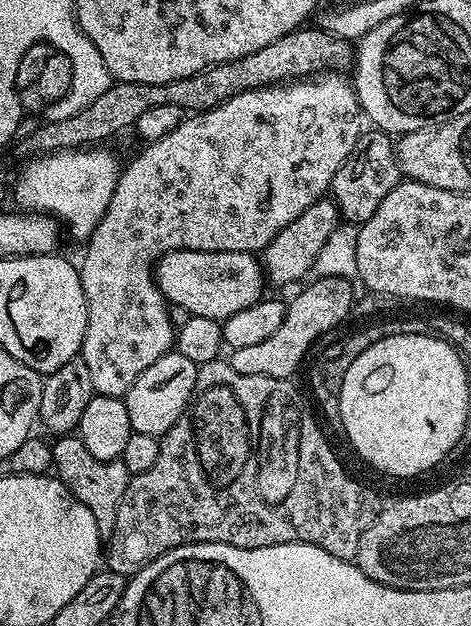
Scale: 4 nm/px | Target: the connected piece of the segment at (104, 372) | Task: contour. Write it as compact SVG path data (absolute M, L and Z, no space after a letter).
M320 72L302 80L241 92L237 96L225 100L225 104L221 104L217 108L201 110L184 117L183 122L177 124L177 128L173 128L173 132L169 132L169 136L156 142L146 143L142 147L144 150L128 166L126 163L122 167L117 180L117 188L113 192L113 200L109 200L109 208L105 208L105 216L101 216L97 228L91 233L91 237L86 239L87 251L83 254L83 263L80 261L77 266L87 305L87 327L83 337L81 357L89 368L89 380L93 380L95 394L123 398L127 389L137 380L137 376L141 376L141 372L145 372L145 368L149 368L149 364L161 360L161 356L172 353L173 347L176 345L177 326L174 321L171 323L170 312L172 313L172 311L169 309L167 299L159 291L153 273L153 264L158 263L163 255L168 254L170 250L262 252L277 236L277 232L281 232L281 228L293 224L293 220L297 220L297 216L301 216L301 212L305 212L314 202L318 202L330 191L333 176L337 176L337 168L341 168L341 164L345 164L349 152L353 152L360 134L364 133L365 130L359 100L355 96L355 87L348 79L346 82L343 77L344 75L339 72Z

